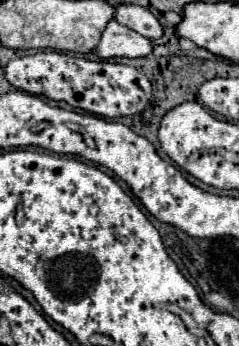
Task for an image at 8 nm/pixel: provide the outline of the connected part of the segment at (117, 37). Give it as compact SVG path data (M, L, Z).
M112 20L102 34L102 40L96 48L96 54L102 60L110 60L110 58L118 58L118 56L124 56L124 58L150 56L152 42L146 36L140 36L138 32Z

